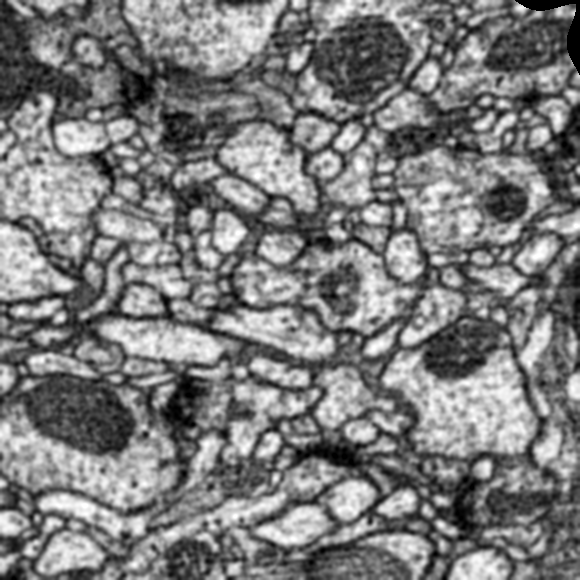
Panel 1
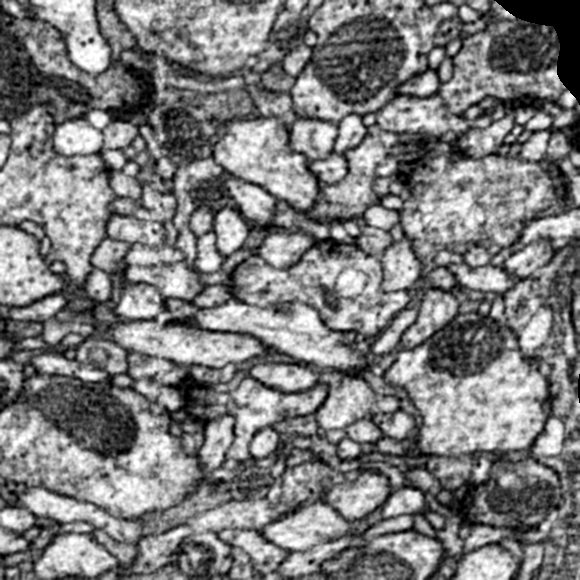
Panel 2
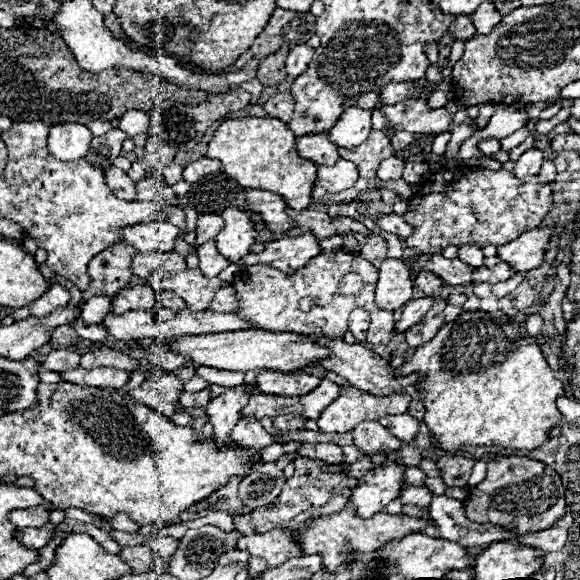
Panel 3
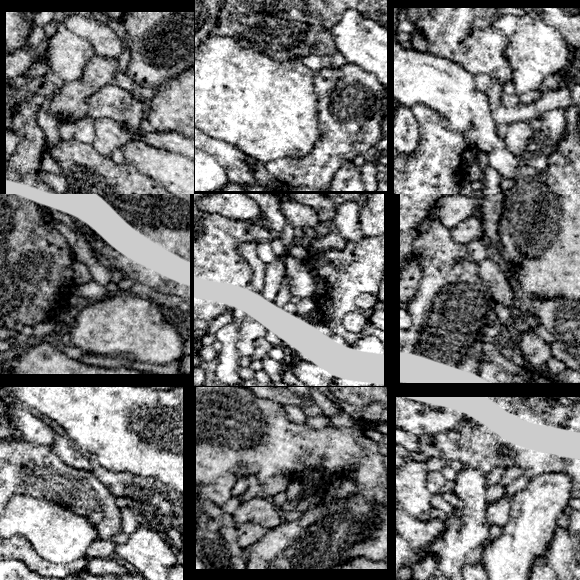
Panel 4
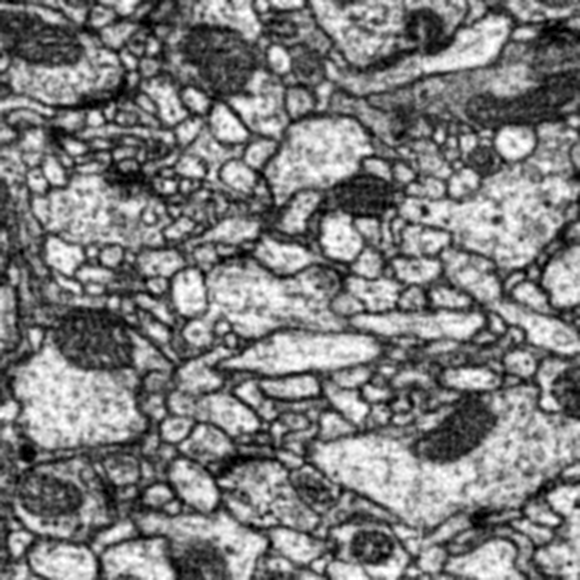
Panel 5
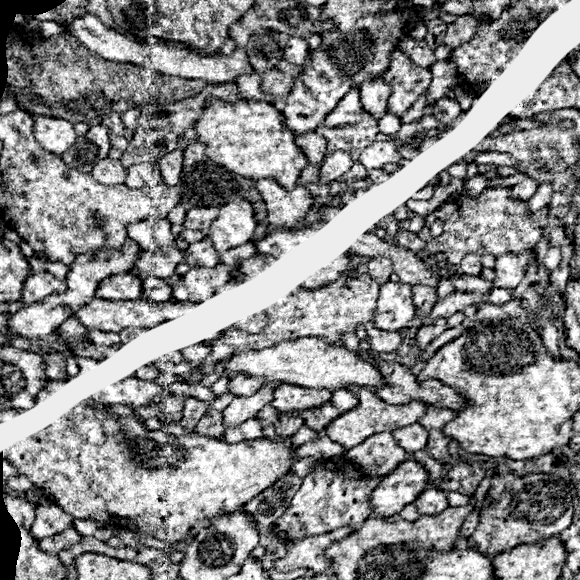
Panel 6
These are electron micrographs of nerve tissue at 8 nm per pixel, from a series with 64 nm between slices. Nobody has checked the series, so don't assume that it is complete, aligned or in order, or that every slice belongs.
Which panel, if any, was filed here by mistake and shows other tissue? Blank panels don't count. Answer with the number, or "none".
4

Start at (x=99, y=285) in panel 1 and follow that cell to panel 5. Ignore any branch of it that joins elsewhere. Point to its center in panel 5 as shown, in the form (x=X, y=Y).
(x=496, y=326)

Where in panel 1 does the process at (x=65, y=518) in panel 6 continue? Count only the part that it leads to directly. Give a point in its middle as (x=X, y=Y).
(x=8, y=523)

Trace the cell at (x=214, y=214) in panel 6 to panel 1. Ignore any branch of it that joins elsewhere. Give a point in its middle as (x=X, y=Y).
(x=200, y=220)

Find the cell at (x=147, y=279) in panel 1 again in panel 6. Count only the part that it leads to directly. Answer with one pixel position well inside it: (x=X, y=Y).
(x=198, y=287)

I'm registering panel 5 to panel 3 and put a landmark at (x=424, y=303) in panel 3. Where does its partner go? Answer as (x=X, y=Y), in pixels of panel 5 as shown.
(x=155, y=303)

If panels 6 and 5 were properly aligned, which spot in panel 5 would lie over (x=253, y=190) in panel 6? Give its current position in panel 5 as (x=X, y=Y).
(x=316, y=203)

